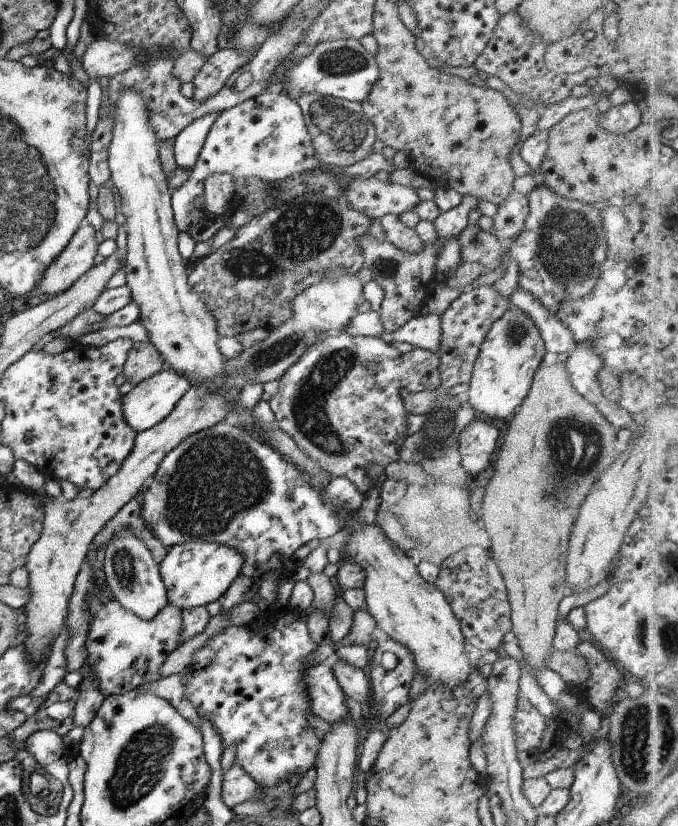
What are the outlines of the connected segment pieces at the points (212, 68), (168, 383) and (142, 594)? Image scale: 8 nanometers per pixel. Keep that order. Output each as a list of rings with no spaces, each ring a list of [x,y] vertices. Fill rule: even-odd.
[[[221,49],[210,54],[203,66],[195,73],[194,78],[190,80],[194,86],[190,99],[196,103],[202,103],[217,94],[228,76],[252,56],[235,52],[233,49]]]
[[[163,368],[158,374],[137,384],[128,394],[122,396],[121,413],[133,433],[141,433],[162,422],[173,410],[179,398],[189,388],[189,382],[173,370]]]
[[[121,530],[113,534],[107,543],[103,558],[103,574],[111,597],[125,610],[132,612],[139,620],[151,620],[155,614],[168,604],[158,564],[155,564],[149,550],[141,540],[137,540],[131,532]]]

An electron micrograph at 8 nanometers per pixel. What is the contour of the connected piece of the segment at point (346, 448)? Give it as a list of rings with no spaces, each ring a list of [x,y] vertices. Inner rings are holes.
[[[343,333],[329,334],[325,339],[319,339],[315,341],[305,352],[293,363],[285,372],[278,378],[272,381],[267,381],[262,385],[263,399],[269,405],[271,412],[274,414],[274,420],[278,424],[278,427],[283,433],[289,435],[291,440],[297,445],[297,448],[305,454],[313,463],[318,465],[320,469],[325,471],[331,476],[331,478],[345,477],[349,479],[364,496],[364,492],[367,490],[367,479],[364,466],[367,463],[382,464],[384,467],[389,462],[398,460],[398,450],[405,443],[406,435],[403,433],[405,430],[405,415],[408,412],[403,408],[402,398],[406,393],[418,393],[421,391],[431,391],[440,386],[440,378],[438,373],[439,357],[435,353],[429,351],[414,348],[409,350],[407,355],[402,355],[392,346],[392,343],[387,343],[381,339],[381,337],[364,337],[355,335],[353,337],[346,336]],[[369,361],[375,361],[379,364],[377,373],[373,376],[367,374],[365,370],[365,363]]]

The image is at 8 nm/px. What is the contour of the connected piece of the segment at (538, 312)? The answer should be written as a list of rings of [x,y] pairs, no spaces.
[[[517,286],[509,296],[508,301],[531,317],[543,339],[544,349],[547,352],[559,354],[559,352],[571,350],[575,343],[572,332],[563,324],[561,319],[541,306],[536,298]]]

